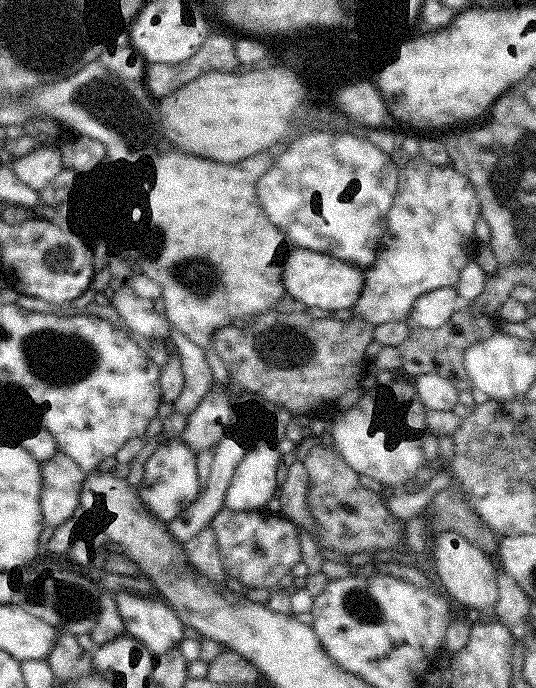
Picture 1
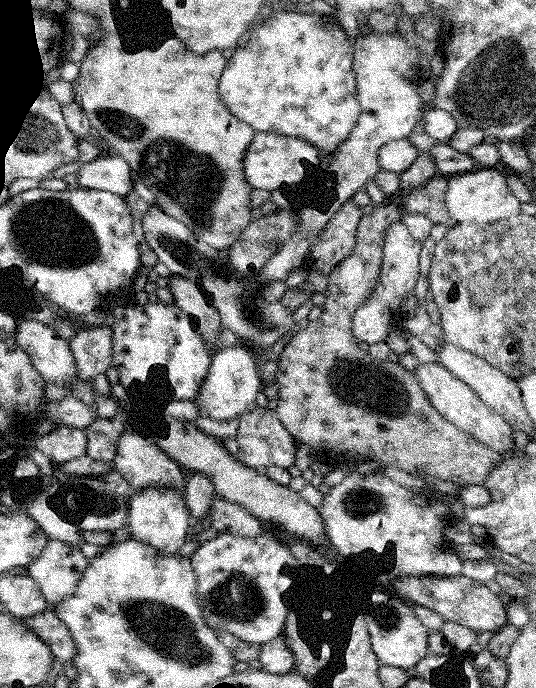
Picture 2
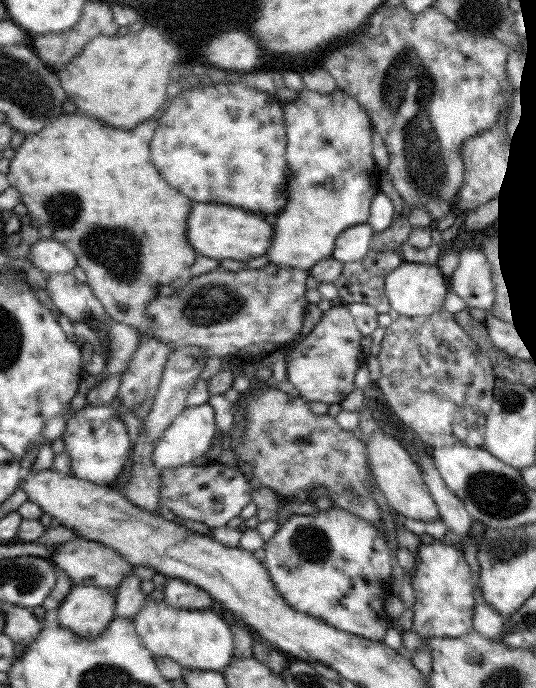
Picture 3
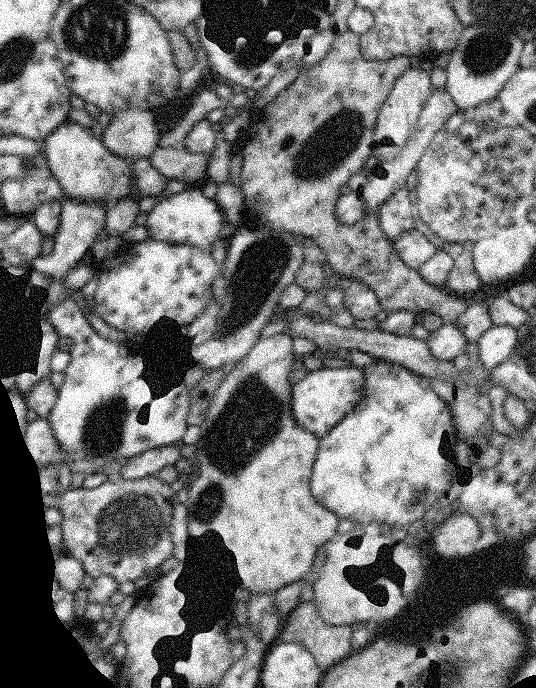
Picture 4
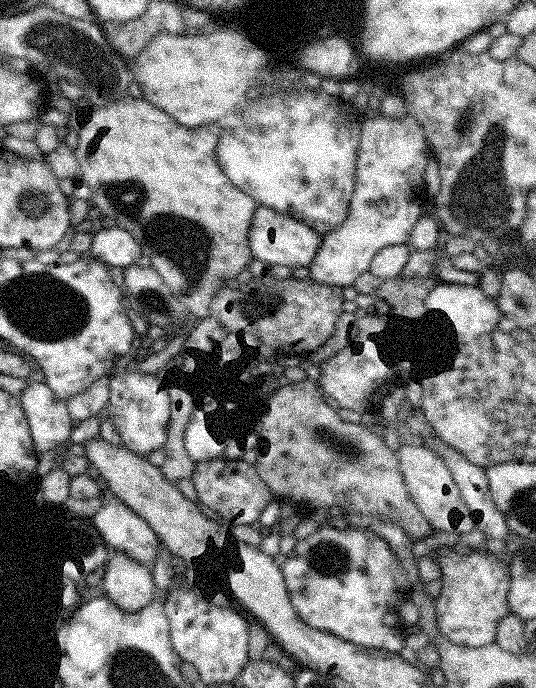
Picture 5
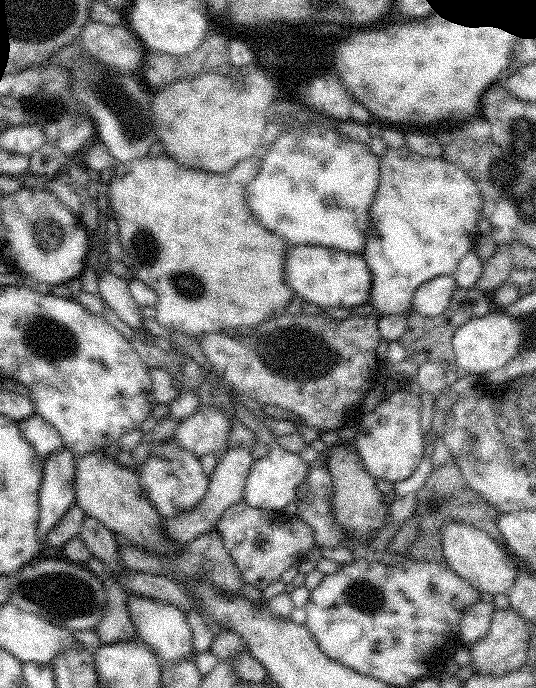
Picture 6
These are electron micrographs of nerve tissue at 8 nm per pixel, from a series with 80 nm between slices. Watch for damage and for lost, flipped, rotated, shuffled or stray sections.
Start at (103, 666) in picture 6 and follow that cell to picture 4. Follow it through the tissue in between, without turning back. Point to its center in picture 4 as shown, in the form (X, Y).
(84, 168)

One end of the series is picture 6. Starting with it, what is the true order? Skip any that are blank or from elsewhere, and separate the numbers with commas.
6, 1, 3, 5, 2, 4

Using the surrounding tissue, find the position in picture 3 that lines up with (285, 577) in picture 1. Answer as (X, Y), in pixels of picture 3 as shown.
(236, 517)

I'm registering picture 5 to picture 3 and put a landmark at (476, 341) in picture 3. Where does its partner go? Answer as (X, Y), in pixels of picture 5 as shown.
(531, 360)

